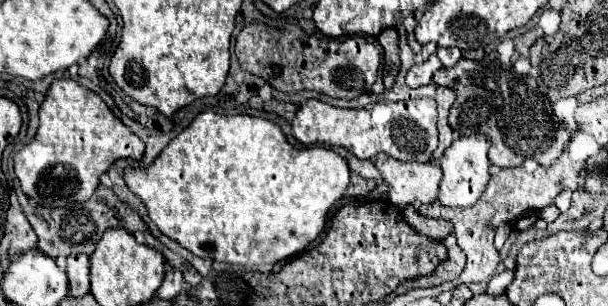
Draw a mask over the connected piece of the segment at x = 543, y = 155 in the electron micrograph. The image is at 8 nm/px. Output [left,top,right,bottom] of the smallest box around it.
[432,58,580,168]

